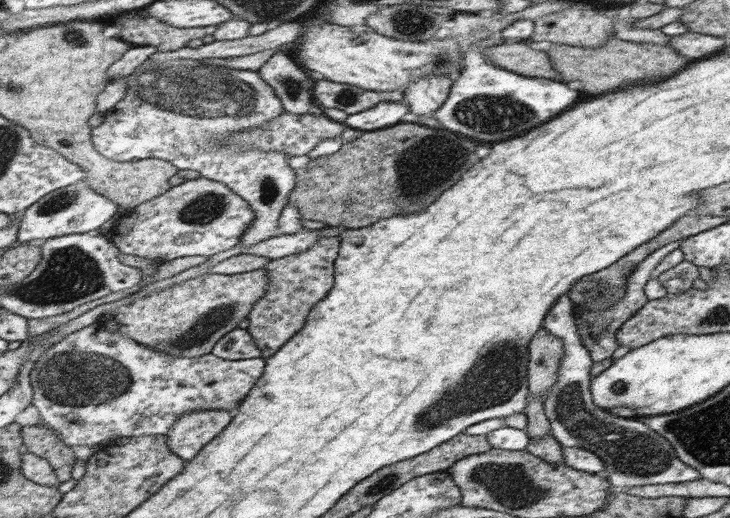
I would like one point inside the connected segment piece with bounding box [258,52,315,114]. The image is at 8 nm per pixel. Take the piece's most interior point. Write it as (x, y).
(281, 73)

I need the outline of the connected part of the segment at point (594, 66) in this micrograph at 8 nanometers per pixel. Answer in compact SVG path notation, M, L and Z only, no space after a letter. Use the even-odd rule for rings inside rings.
M610 38L605 44L597 48L580 48L578 46L567 46L566 44L550 44L548 52L545 53L550 64L554 64L554 70L566 80L582 82L584 92L588 94L602 94L608 90L616 90L628 84L636 82L658 82L666 78L668 74L672 76L674 72L682 70L690 60L688 57L678 55L667 45L660 44L635 44Z

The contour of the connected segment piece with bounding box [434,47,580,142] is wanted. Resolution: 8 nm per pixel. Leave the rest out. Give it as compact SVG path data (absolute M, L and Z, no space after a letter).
M475 47L463 54L462 71L451 85L448 99L434 112L434 118L444 129L486 142L508 140L550 120L578 100L580 92L570 90L562 82L521 76L498 68L485 56L485 50Z

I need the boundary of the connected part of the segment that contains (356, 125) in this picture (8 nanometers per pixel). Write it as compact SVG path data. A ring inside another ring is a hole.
M384 101L358 114L349 114L344 123L353 129L375 131L402 122L406 112L409 112L409 108L403 101Z

